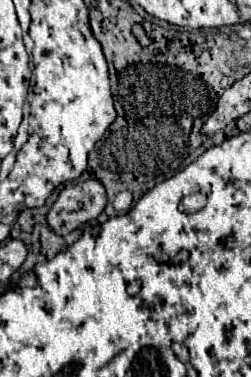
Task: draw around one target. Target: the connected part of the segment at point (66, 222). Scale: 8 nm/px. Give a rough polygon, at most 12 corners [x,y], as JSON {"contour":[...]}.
{"contour":[[97,179],[59,193],[47,225],[67,235],[107,203]]}

